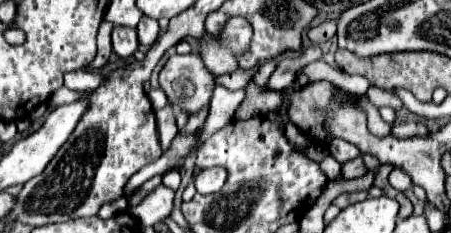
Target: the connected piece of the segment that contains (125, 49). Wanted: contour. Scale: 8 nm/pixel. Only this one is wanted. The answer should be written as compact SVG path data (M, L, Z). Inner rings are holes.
M114 27L112 31L112 47L114 53L122 59L132 57L134 51L138 49L138 39L136 39L136 29L122 29L122 27Z

